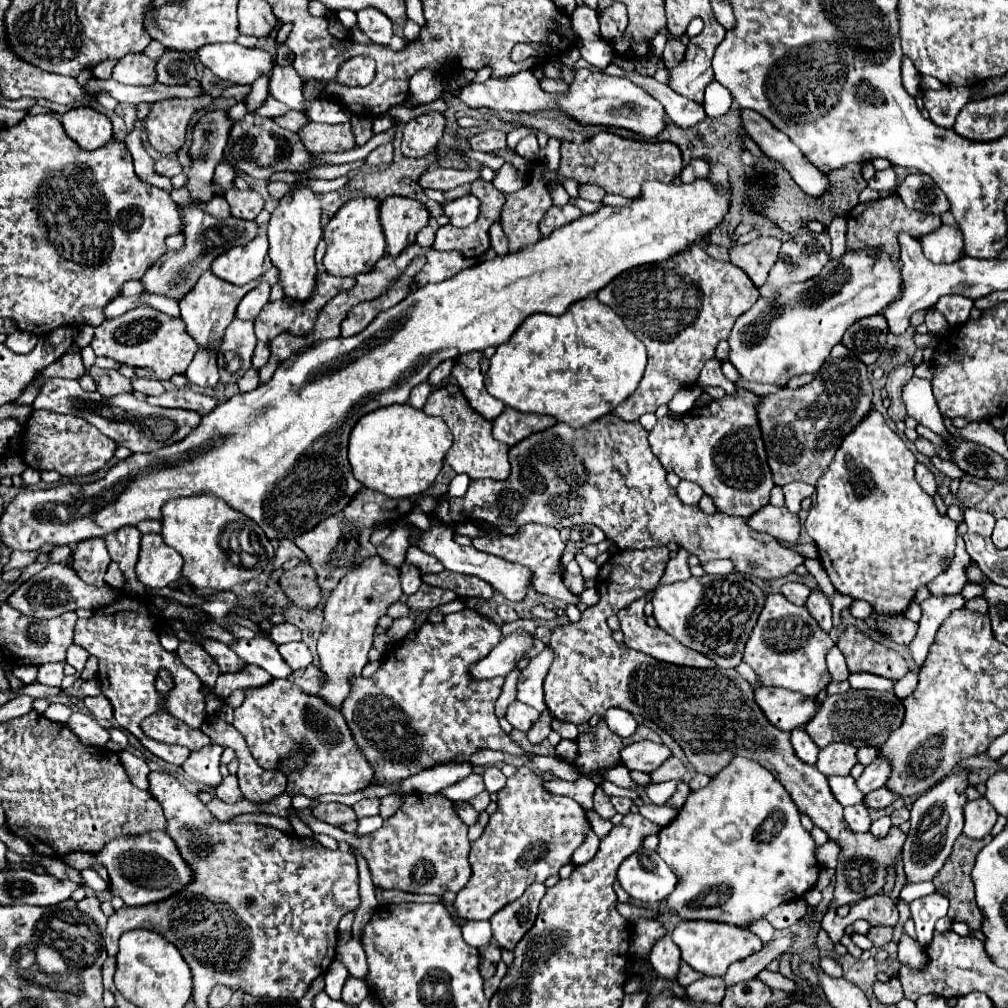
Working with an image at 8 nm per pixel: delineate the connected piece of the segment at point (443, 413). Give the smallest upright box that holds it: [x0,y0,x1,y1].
[422,386,510,480]

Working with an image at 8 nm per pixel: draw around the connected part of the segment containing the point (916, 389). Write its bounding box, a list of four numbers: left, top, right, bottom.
[902,376,946,436]

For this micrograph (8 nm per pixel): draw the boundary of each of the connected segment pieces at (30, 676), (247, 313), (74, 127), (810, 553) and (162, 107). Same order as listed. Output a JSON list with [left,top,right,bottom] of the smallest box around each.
[[12,665,38,684],[236,282,270,320],[60,106,112,150],[788,542,819,559],[146,94,212,156]]

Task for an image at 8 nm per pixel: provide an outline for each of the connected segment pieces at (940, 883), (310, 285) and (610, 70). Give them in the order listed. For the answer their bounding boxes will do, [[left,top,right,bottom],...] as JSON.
[[934,834,992,930],[268,186,322,300],[606,64,706,128]]

